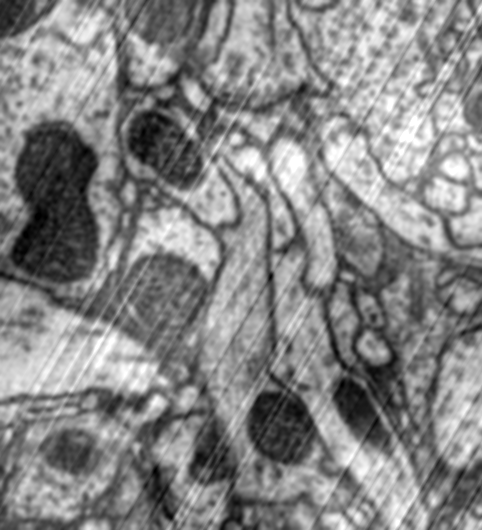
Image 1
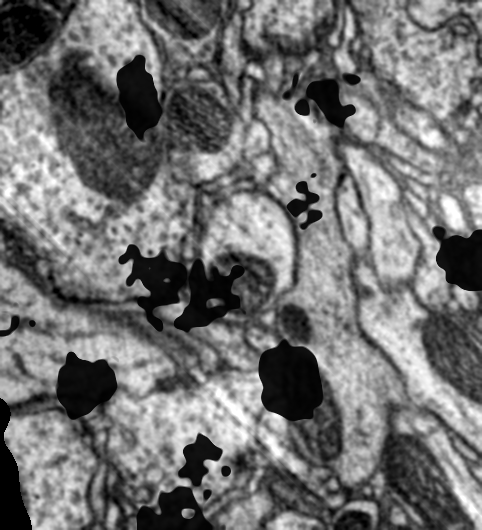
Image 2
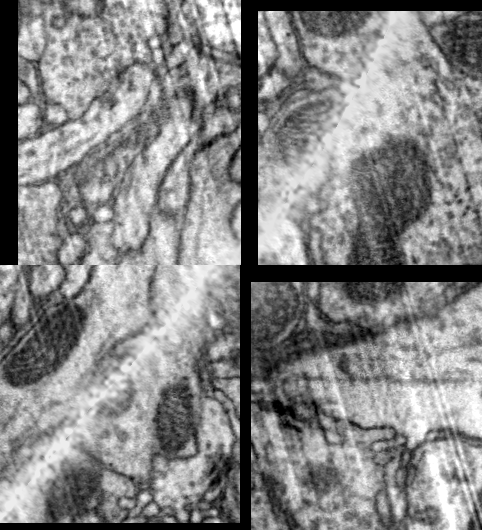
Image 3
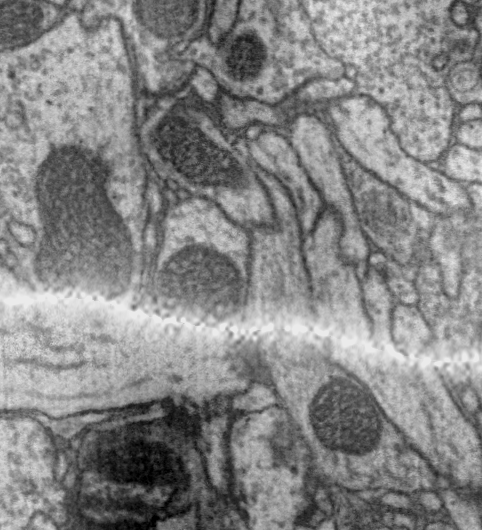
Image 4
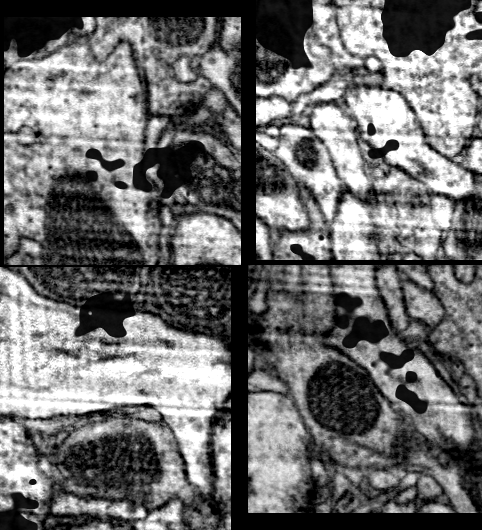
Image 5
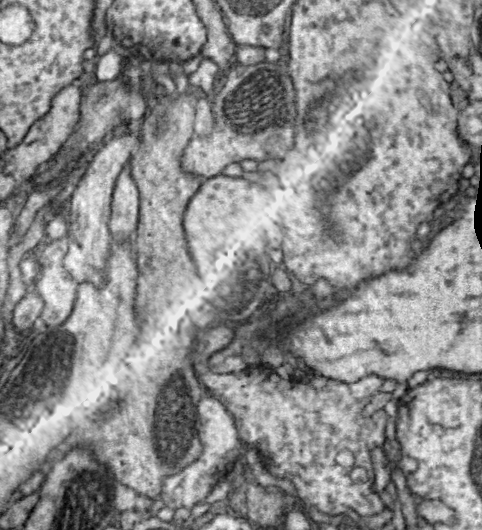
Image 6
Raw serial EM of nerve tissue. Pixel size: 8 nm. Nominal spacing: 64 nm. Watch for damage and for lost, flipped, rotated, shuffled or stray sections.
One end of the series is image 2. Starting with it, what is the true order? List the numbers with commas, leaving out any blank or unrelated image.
2, 6, 3, 1, 4, 5

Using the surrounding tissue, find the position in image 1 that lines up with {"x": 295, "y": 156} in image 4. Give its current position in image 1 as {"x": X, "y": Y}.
{"x": 272, "y": 168}

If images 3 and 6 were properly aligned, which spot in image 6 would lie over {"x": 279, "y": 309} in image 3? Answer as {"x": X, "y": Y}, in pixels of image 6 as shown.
{"x": 245, "y": 274}

